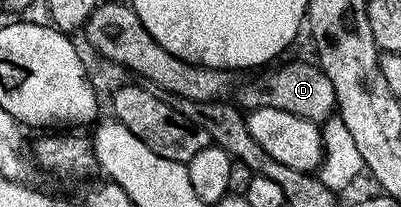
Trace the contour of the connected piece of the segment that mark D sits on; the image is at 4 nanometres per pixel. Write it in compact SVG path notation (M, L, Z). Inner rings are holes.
M292 61L289 65L279 65L272 67L277 69L269 68L264 71L269 73L246 82L241 89L239 86L238 105L241 110L277 109L317 123L327 122L337 112L334 87L330 84L330 79L326 79L319 64L307 65L304 61Z

